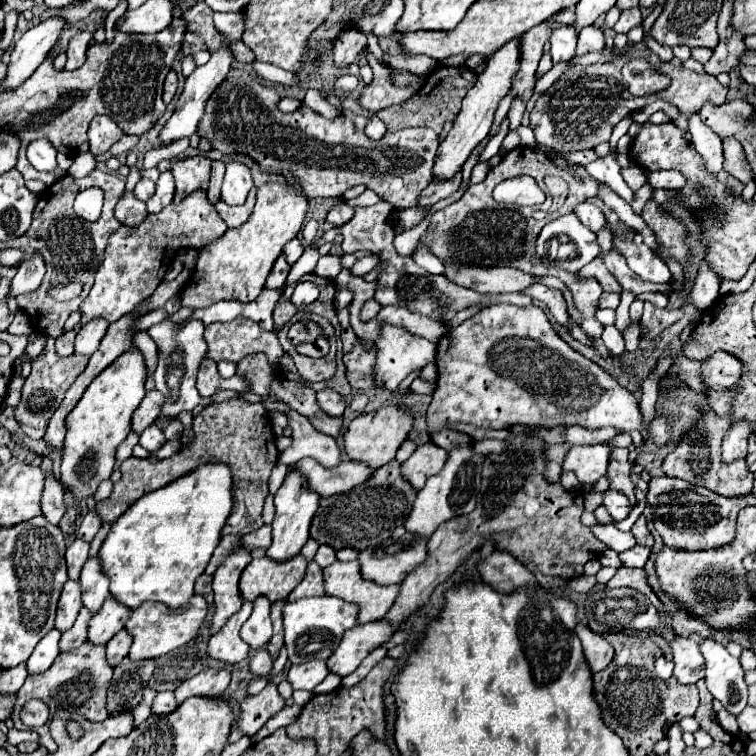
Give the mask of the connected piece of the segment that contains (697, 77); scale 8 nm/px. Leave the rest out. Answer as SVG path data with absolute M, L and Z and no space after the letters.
M666 64L666 72L670 72L670 78L674 82L674 94L672 102L682 114L680 128L688 128L688 116L696 114L706 102L720 106L726 102L728 88L720 86L714 76L698 74L692 70L684 70L680 66Z

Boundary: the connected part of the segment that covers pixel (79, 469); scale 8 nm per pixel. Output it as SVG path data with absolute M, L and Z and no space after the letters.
M138 348L126 350L86 388L76 408L66 418L66 440L62 448L60 482L76 500L92 496L102 480L108 480L114 468L114 452L130 434L132 412L142 402L146 388L146 364Z

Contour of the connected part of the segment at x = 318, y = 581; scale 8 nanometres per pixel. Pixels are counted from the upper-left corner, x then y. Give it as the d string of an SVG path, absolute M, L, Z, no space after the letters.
M310 562L304 574L304 580L290 592L288 602L296 602L306 596L322 596L324 594L324 580L322 580L322 570L318 568L316 562Z

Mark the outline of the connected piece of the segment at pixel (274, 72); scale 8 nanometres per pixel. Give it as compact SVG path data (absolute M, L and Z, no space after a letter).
M258 60L251 63L255 72L265 80L281 83L286 86L299 84L300 79L292 72Z

